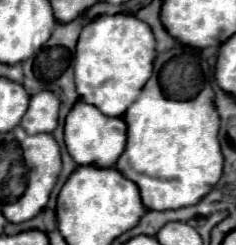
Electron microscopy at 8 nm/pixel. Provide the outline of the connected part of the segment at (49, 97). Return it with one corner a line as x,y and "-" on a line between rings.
37,93
29,101
29,109
21,119
21,127
29,133
53,133
57,127
59,115
59,99
53,93

